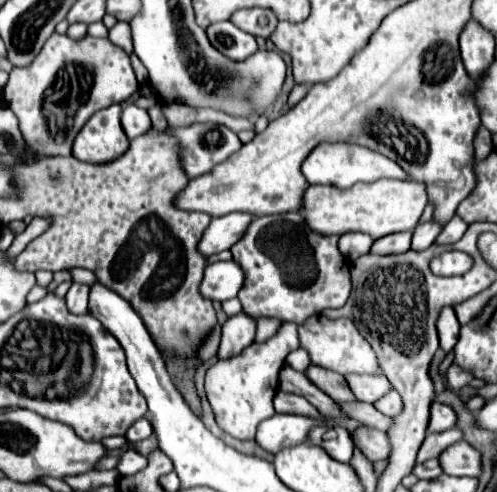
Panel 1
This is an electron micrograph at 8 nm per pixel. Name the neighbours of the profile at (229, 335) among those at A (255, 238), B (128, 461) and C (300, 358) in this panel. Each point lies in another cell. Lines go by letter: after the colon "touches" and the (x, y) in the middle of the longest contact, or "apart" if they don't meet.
A: touches (248, 314)
B: apart
C: apart

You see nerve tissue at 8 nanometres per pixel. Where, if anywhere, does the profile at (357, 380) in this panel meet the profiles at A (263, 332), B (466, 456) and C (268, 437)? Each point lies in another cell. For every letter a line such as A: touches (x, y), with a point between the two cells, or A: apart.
A: apart
B: apart
C: apart

